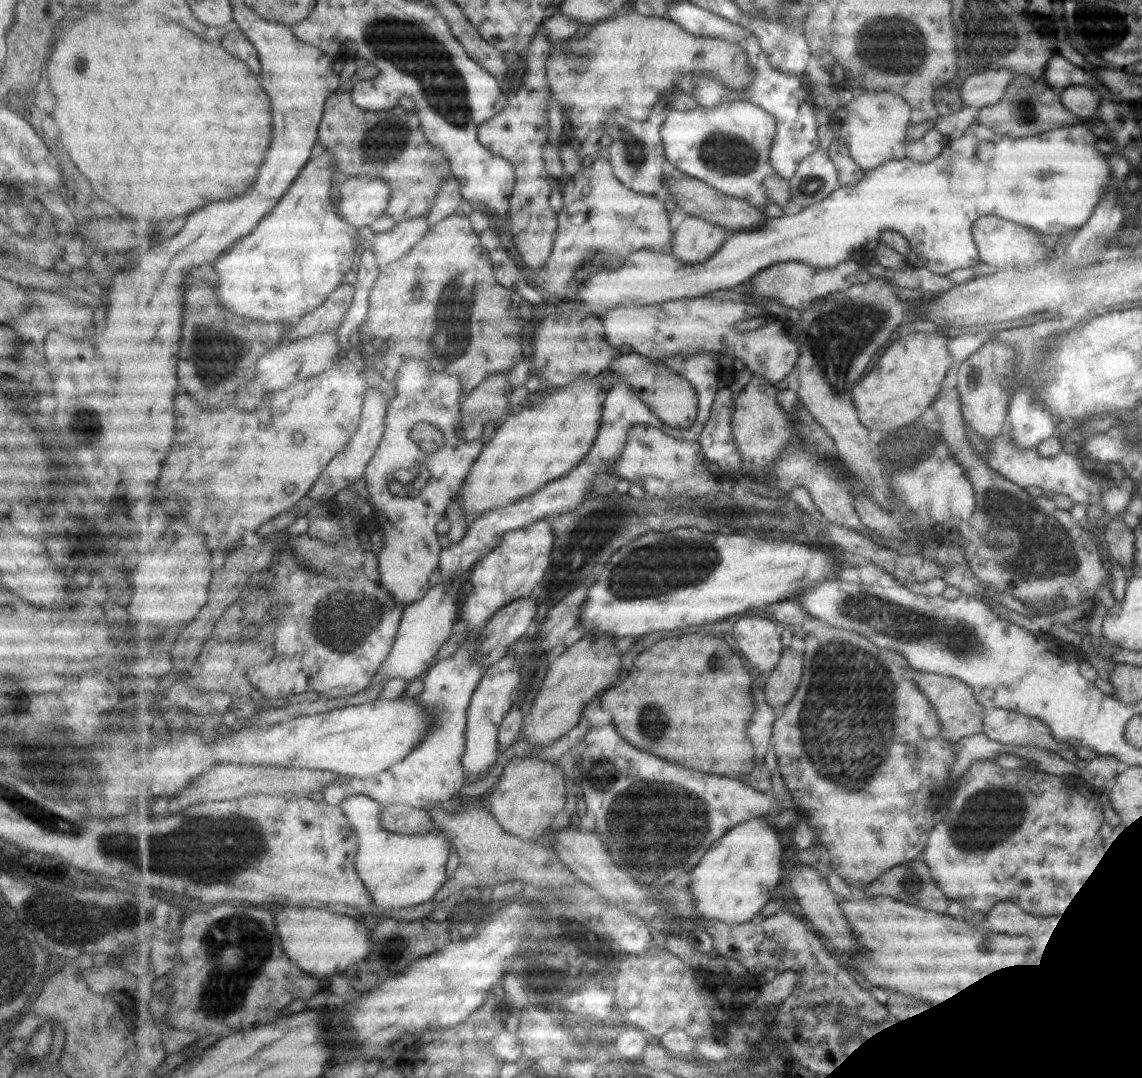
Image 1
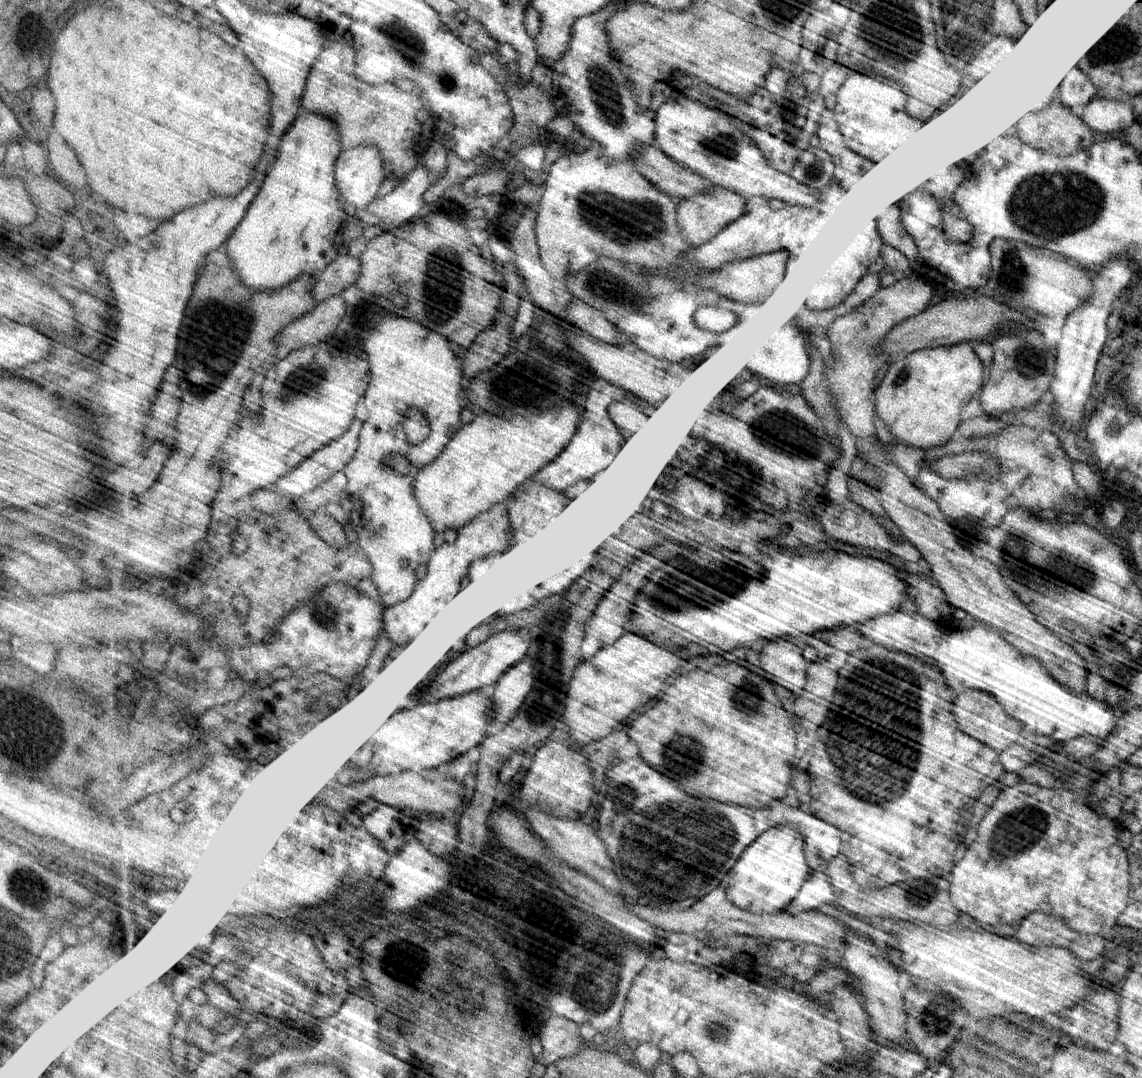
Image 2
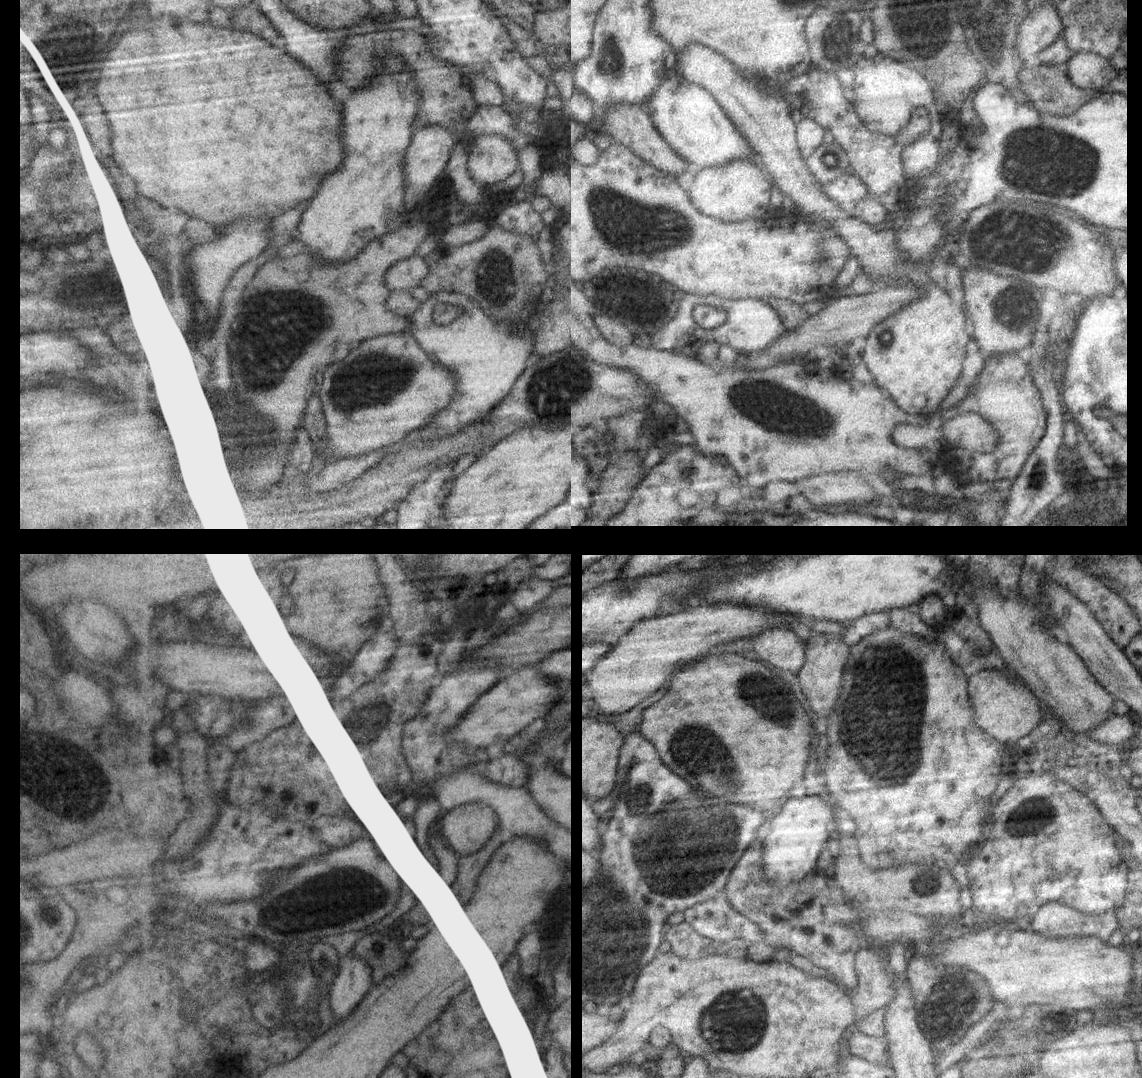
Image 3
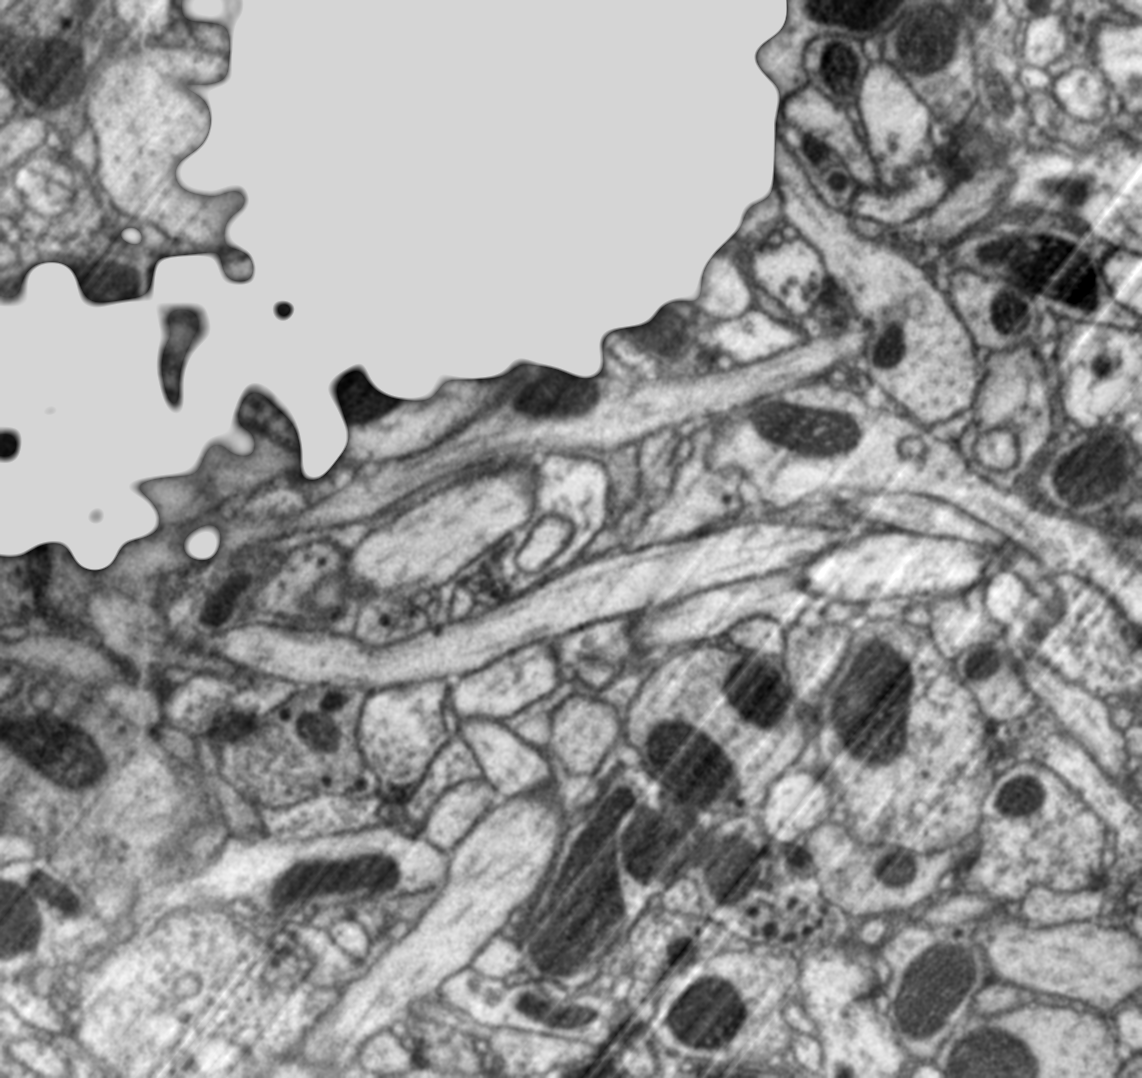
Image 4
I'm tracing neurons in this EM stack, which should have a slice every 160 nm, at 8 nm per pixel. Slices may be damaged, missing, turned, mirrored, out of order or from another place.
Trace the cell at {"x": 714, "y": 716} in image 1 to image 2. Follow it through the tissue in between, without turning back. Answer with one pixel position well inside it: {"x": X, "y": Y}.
{"x": 723, "y": 734}

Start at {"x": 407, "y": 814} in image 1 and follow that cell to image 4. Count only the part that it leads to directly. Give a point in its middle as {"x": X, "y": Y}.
{"x": 457, "y": 811}

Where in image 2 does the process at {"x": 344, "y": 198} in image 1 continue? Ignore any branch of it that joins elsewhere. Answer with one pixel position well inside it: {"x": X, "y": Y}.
{"x": 360, "y": 173}

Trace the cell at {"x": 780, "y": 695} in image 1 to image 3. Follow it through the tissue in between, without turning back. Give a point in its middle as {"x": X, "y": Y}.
{"x": 822, "y": 679}

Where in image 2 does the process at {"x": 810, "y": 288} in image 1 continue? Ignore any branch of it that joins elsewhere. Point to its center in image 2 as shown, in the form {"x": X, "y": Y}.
{"x": 761, "y": 280}

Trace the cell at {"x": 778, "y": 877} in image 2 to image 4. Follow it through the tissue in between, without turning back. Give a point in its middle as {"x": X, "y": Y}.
{"x": 795, "y": 802}

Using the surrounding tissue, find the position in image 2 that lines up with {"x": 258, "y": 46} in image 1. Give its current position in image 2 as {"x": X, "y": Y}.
{"x": 240, "y": 28}

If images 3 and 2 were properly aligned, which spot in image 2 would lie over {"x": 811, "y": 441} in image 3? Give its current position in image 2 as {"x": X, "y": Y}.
{"x": 834, "y": 477}

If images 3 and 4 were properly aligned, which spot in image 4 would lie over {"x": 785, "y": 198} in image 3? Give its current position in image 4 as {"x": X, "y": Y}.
{"x": 788, "y": 218}

